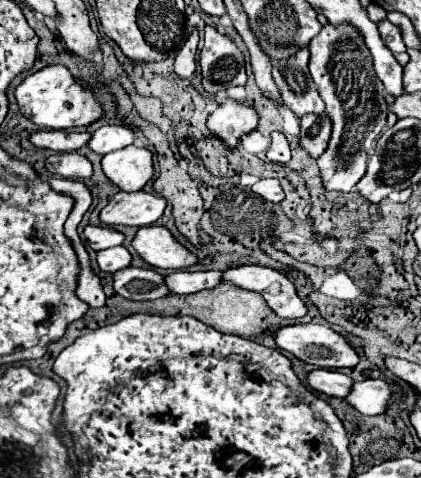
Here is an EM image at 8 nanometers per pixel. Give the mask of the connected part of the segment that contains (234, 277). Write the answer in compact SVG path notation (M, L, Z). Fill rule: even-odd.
M237 266L223 274L223 282L259 292L279 318L299 320L309 312L307 304L299 298L295 284L285 272L267 266Z

